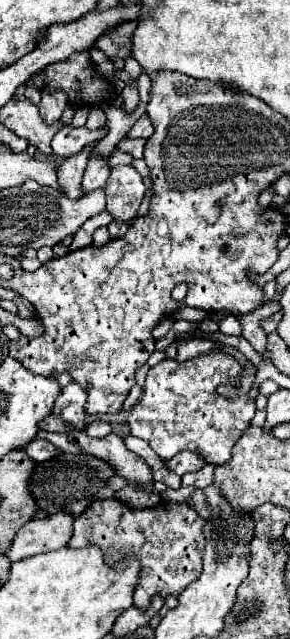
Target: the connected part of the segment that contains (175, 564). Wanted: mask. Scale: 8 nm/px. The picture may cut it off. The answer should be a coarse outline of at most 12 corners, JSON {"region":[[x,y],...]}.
{"region":[[96,500],[68,548],[140,562],[134,606],[198,580],[206,520],[188,504]]}

